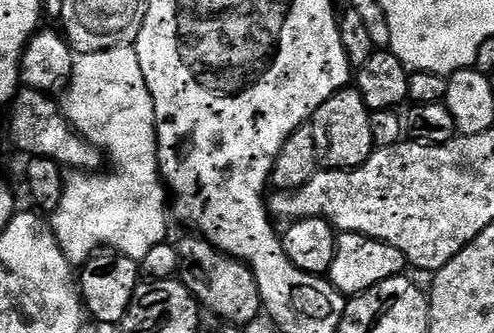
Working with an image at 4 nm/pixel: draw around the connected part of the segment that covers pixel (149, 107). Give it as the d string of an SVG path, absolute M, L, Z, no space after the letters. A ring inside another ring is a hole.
M121 45L115 49L104 49L101 53L89 53L82 51L75 56L74 70L70 76L68 84L65 86L66 105L64 101L64 112L67 121L73 125L74 130L81 137L85 137L97 149L101 149L103 154L115 165L115 169L111 173L107 171L74 171L66 177L64 183L64 195L58 208L53 210L52 216L49 218L48 224L54 230L56 239L60 243L60 247L64 251L64 255L69 259L71 266L81 267L85 265L89 257L94 256L99 251L113 251L115 253L123 253L132 258L133 261L139 263L144 259L144 255L148 255L148 251L152 251L152 247L156 247L162 241L167 240L166 234L166 209L168 213L168 190L163 182L162 174L158 171L158 124L156 123L156 115L154 114L154 104L152 103L152 95L148 91L148 83L144 79L144 71L140 71L140 59L136 55L136 51L128 45Z

